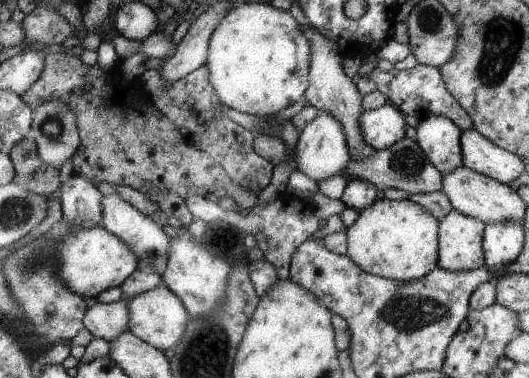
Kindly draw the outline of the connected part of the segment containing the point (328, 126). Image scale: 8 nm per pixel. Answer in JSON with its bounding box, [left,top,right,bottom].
[296,111,352,182]

